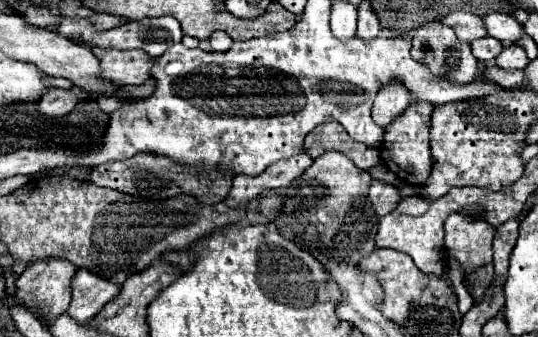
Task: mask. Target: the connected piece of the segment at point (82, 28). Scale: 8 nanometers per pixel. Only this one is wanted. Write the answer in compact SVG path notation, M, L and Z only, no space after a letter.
M64 18L62 24L58 26L56 30L60 36L78 36L82 38L84 46L88 48L120 48L120 50L128 50L128 48L142 48L146 54L150 56L160 56L168 50L168 46L176 44L182 40L182 30L180 30L180 24L176 18L144 18L142 22L128 22L120 28L114 28L114 30L108 30L108 32L96 32L92 28L92 24L84 18L84 20L72 20L72 18Z

